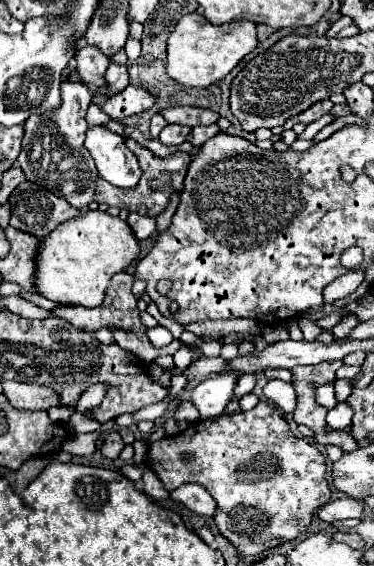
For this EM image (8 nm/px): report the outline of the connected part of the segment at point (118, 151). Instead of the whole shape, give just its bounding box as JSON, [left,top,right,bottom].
[86,127,140,189]

